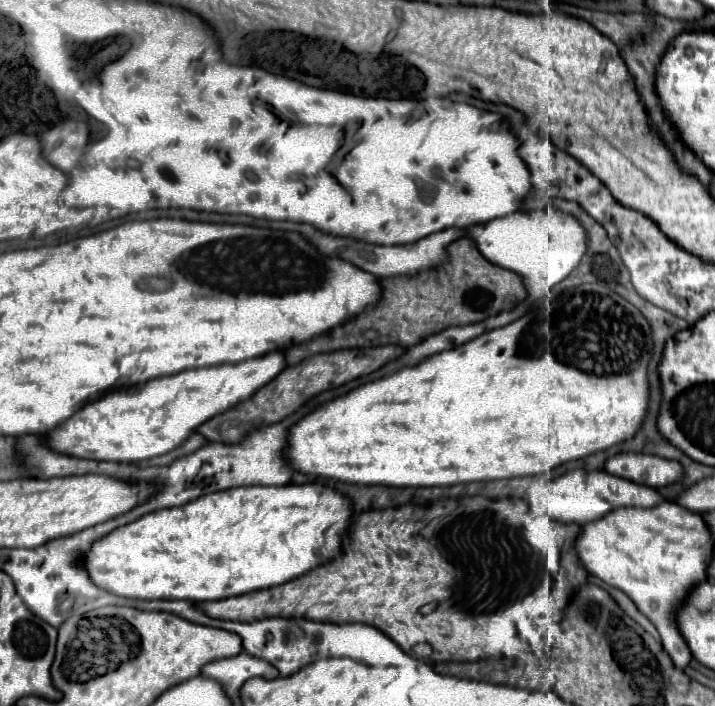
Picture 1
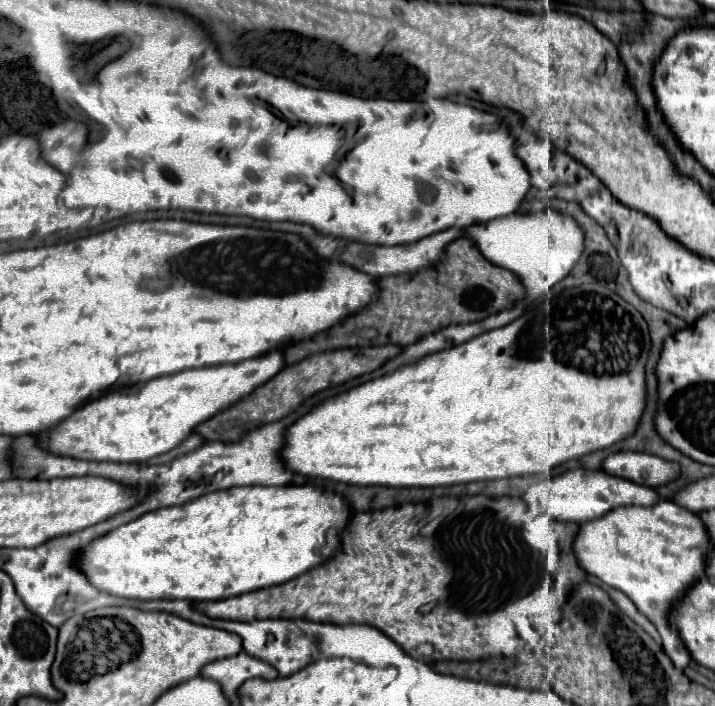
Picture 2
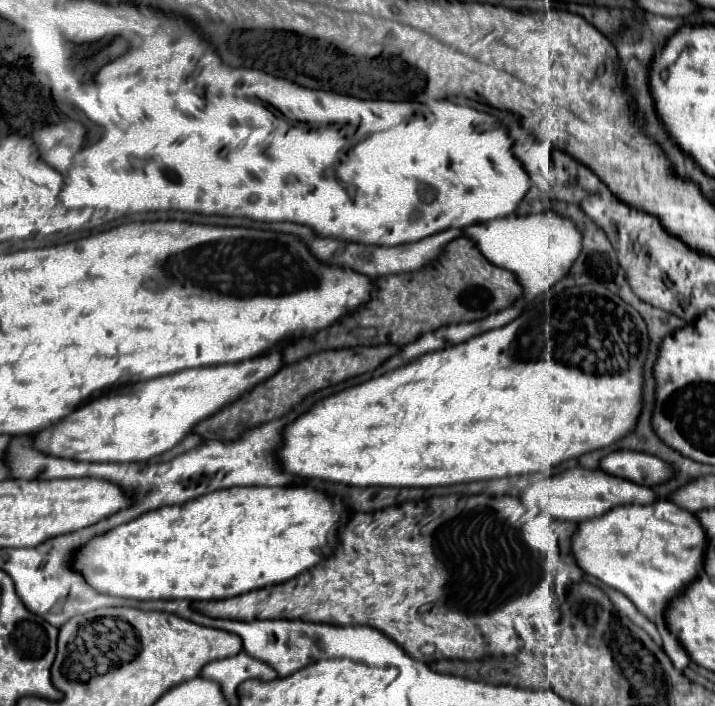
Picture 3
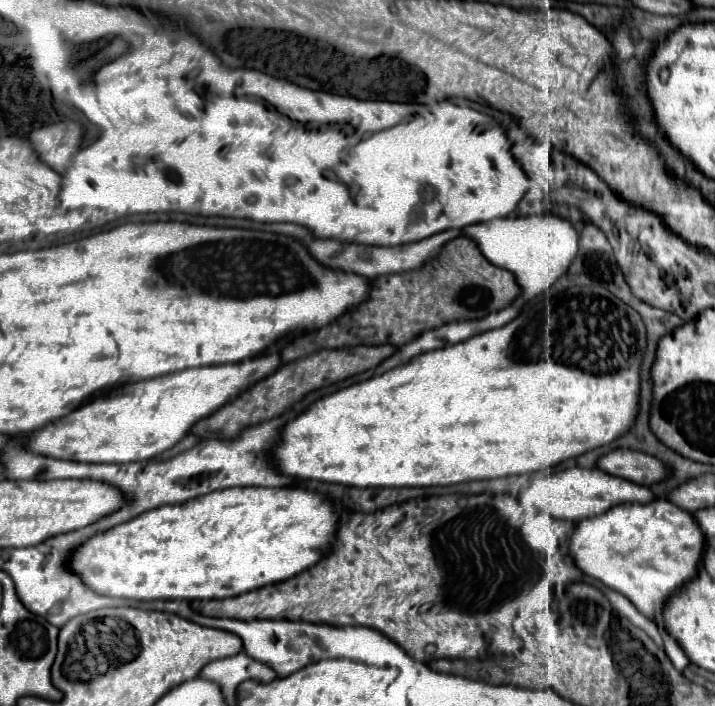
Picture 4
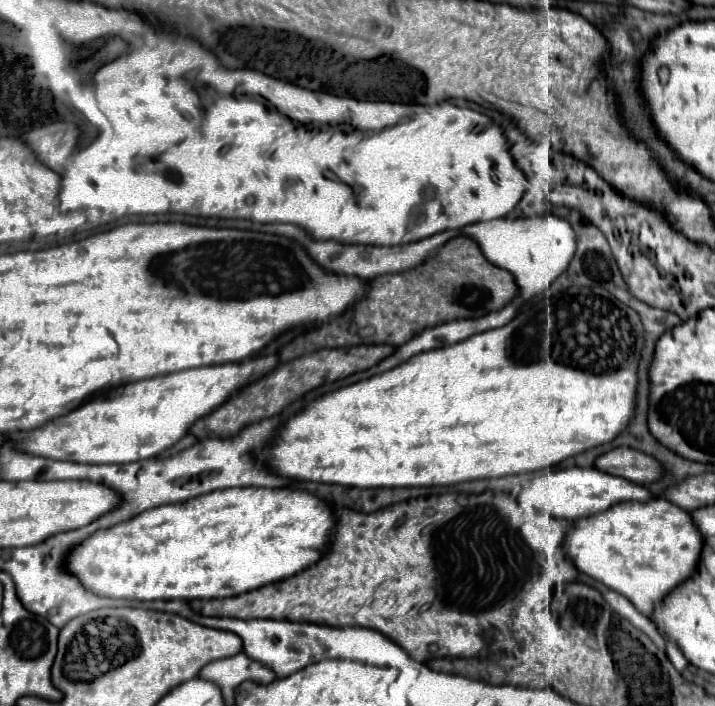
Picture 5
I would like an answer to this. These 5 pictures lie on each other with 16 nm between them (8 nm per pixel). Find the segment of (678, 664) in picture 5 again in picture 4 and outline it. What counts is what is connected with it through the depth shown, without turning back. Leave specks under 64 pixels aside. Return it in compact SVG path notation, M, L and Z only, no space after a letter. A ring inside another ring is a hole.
M662 636L662 638L664 638L664 644L666 644L666 654L668 654L668 658L672 660L674 668L682 672L682 670L688 666L688 658L684 656L684 652L678 648L678 644L676 644L670 636Z

